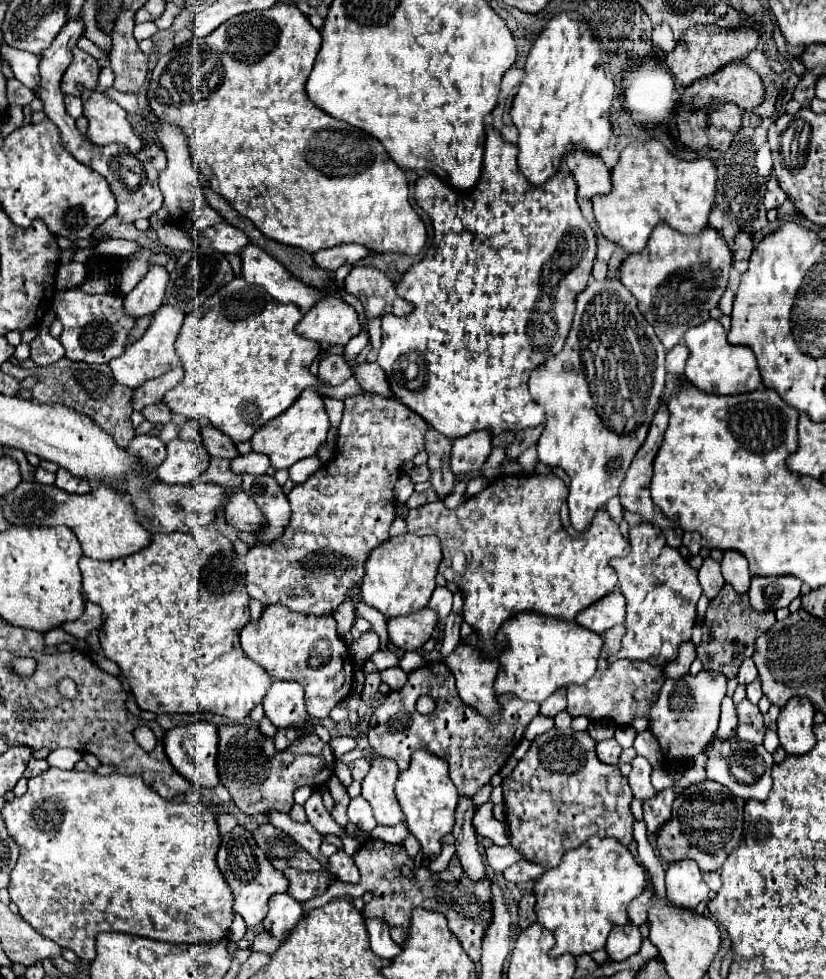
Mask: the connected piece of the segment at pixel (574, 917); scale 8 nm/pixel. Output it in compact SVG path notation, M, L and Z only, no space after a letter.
M591 836L579 848L565 852L561 864L547 870L543 880L535 884L537 920L555 934L555 946L549 956L579 956L605 948L609 932L629 922L627 906L635 896L643 894L645 886L647 876L643 864L619 840Z

